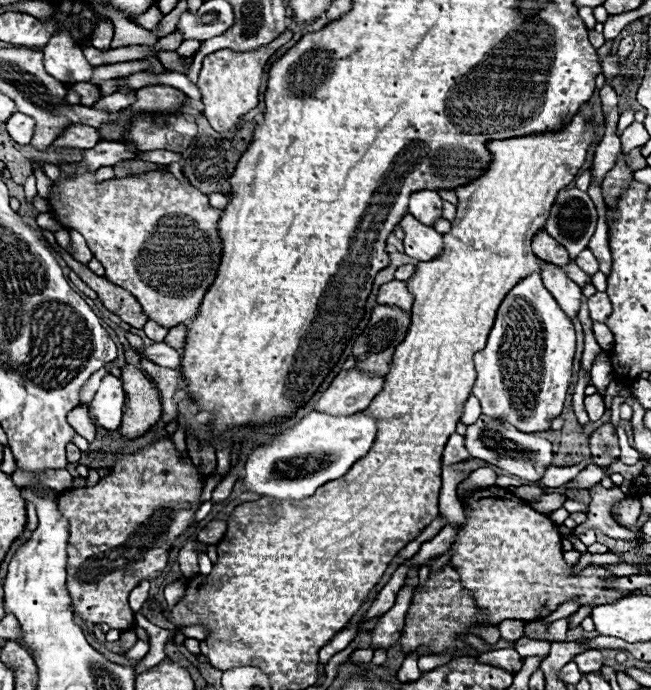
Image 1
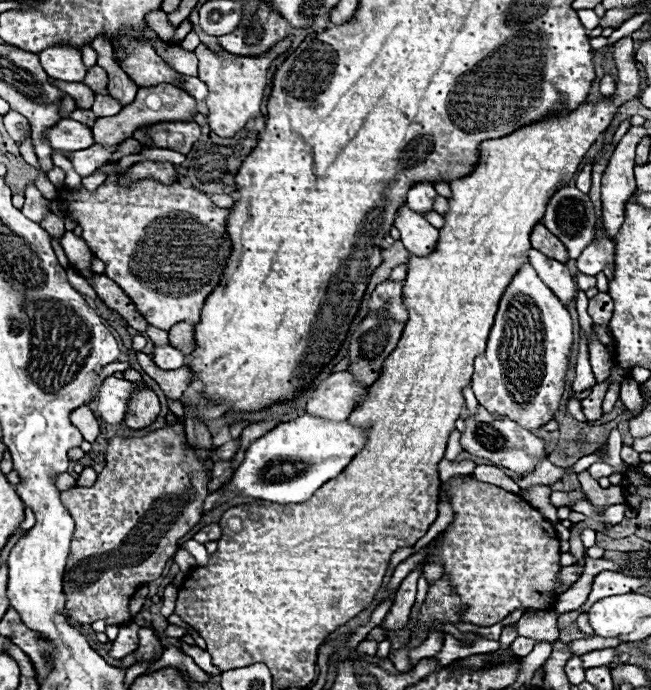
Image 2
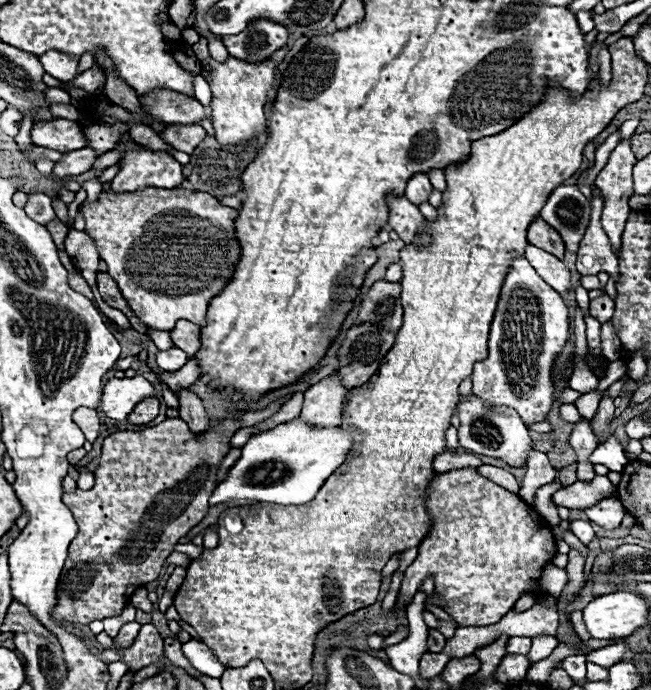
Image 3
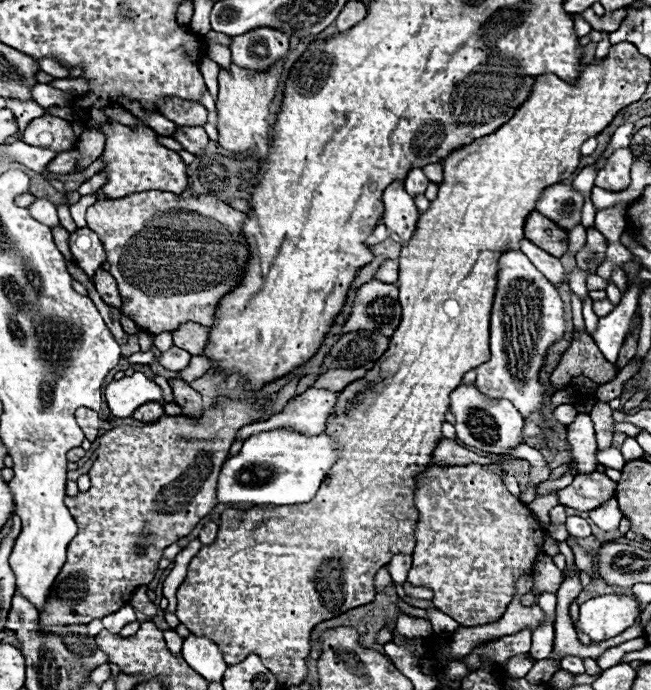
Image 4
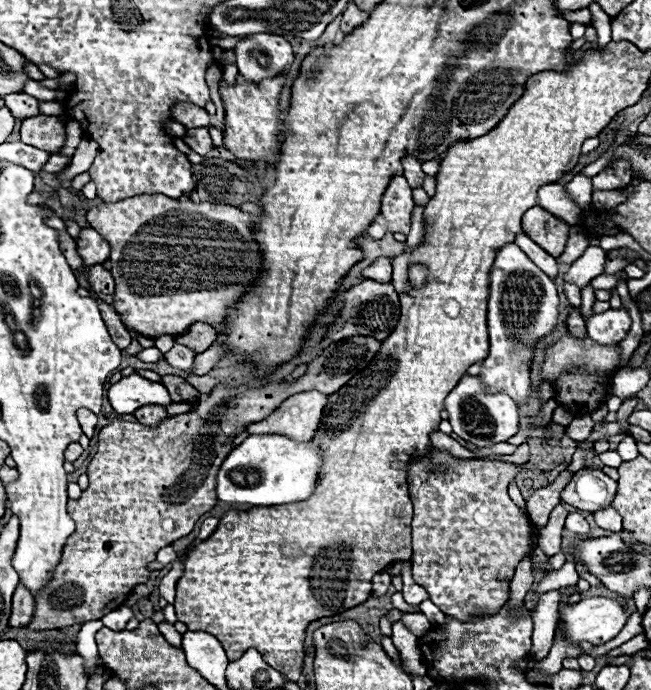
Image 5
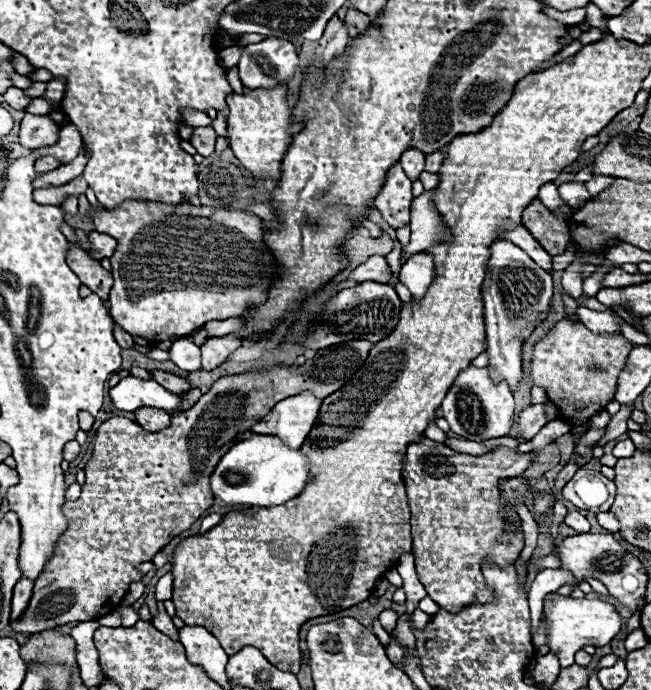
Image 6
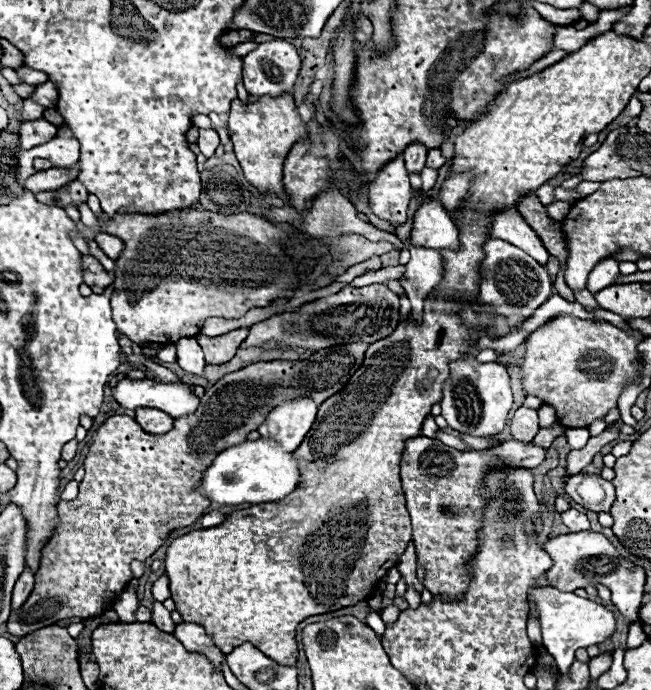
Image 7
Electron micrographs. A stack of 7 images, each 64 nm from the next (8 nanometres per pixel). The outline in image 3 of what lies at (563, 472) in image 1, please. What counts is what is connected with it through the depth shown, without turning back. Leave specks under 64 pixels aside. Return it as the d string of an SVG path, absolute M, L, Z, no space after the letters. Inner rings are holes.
M612 436L606 444L600 444L592 456L590 456L592 464L604 464L608 466L612 472L622 472L624 466L628 464L628 458L624 456L624 448L620 446L620 442ZM530 450L530 452L528 452L528 472L526 472L526 478L524 478L522 486L520 486L518 496L520 496L524 502L532 504L534 492L536 492L540 486L550 484L550 482L554 480L554 476L556 476L556 470L550 466L546 454L542 454L542 452L538 452L538 450Z

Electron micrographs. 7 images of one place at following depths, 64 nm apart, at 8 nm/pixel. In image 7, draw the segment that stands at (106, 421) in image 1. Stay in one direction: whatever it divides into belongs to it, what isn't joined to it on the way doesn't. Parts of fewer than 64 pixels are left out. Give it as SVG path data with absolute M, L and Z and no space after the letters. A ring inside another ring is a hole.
M120 380L112 394L124 408L158 408L170 414L172 418L180 418L196 412L200 406L200 398L192 392L190 384L164 384L154 380Z

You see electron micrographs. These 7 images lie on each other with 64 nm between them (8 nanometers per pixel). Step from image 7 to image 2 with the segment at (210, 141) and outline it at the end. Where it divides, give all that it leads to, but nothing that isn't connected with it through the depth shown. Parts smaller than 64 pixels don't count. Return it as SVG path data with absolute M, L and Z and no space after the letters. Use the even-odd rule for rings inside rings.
M158 122L144 128L154 140L154 146L170 148L182 154L188 154L194 142L200 138L202 130L196 122Z

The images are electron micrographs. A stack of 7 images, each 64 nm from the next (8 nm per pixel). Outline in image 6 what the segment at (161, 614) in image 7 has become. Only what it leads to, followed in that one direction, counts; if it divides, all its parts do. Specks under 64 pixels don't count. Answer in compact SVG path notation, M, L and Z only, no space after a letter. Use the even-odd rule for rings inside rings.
M163 601L158 602L158 614L152 618L152 624L154 624L160 632L172 636L172 640L178 640L178 630L176 630L176 626L172 624L172 618L166 614Z

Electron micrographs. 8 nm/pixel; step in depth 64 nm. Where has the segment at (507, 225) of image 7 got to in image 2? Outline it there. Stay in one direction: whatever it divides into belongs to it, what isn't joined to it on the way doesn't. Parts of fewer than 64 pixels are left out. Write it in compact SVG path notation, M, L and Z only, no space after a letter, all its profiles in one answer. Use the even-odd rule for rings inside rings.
M530 248L528 250L528 262L534 266L538 276L546 282L546 286L564 302L568 304L572 298L576 298L578 288L572 282L572 276L568 268L562 262L556 262L554 258L544 256L540 250Z

